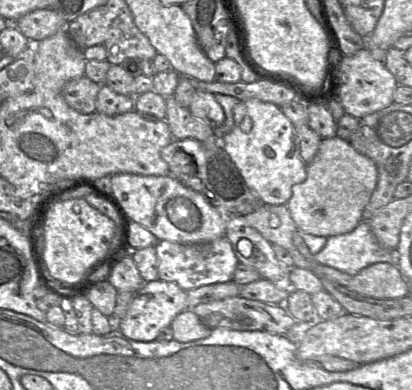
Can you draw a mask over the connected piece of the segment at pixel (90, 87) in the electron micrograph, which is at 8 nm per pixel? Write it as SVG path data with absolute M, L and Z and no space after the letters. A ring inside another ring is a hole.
M82 76L68 81L61 94L72 109L81 114L91 114L96 112L96 99L100 88L100 84Z

